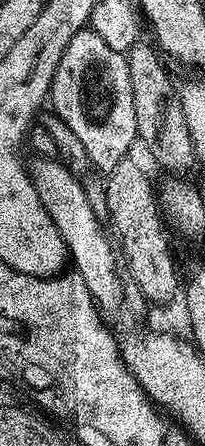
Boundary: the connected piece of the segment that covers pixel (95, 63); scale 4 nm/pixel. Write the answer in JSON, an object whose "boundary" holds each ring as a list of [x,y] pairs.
{"boundary":[[[91,30],[80,31],[67,41],[67,49],[63,49],[63,57],[59,57],[59,69],[55,69],[53,90],[51,92],[51,109],[79,137],[83,149],[87,149],[87,157],[94,168],[101,173],[115,169],[130,154],[133,143],[138,142],[135,125],[135,100],[131,97],[131,76],[127,74],[127,61],[122,52],[111,49],[99,37],[99,33]]]}

